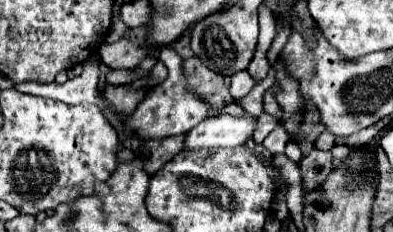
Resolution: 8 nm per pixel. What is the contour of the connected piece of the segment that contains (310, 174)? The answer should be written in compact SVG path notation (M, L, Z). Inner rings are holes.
M313 149L313 151L299 163L299 167L301 167L301 177L303 177L303 189L305 189L305 191L315 189L315 187L319 187L319 185L325 181L325 177L329 175L329 171L331 171L331 167L333 167L331 161L333 161L333 157L331 157L329 151Z

